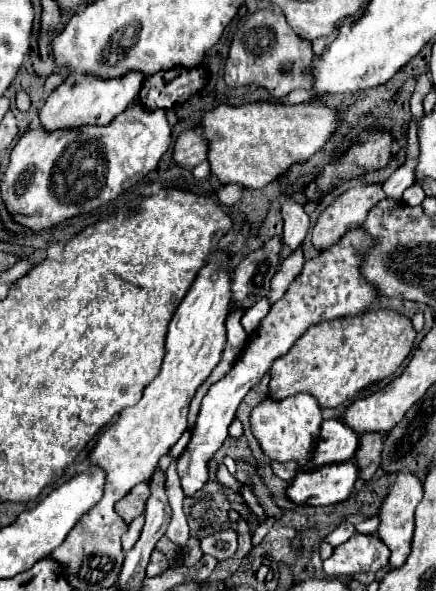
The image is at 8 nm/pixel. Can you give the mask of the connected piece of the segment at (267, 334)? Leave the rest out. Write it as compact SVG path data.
M351 229L343 235L339 243L335 243L327 251L321 251L319 257L307 261L301 273L285 291L285 295L271 307L267 317L261 321L259 329L253 335L249 335L249 343L233 363L231 371L221 381L211 385L211 389L201 401L201 409L199 409L195 427L191 431L191 441L185 453L181 453L181 457L177 459L177 473L179 473L181 489L185 497L193 497L207 483L209 461L227 439L227 429L235 419L235 411L241 399L255 383L261 381L261 377L269 371L271 363L277 357L283 357L311 325L317 325L325 319L359 315L373 303L373 299L377 297L377 291L359 273L361 255L371 245L373 245L373 239L367 237L367 233L363 233L361 229Z

